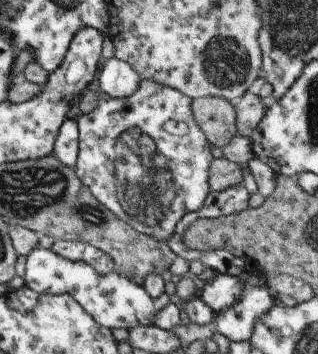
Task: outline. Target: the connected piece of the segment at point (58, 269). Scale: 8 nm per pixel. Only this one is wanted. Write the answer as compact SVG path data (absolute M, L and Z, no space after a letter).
M32 249L26 257L26 275L23 278L28 289L38 295L72 295L99 325L110 330L130 330L140 325L152 326L154 315L162 311L164 305L171 303L171 297L165 292L158 299L152 299L143 287L133 283L126 275L120 275L116 270L106 275L96 275L96 269L92 269L88 263L68 261L60 255L54 255L50 249Z

